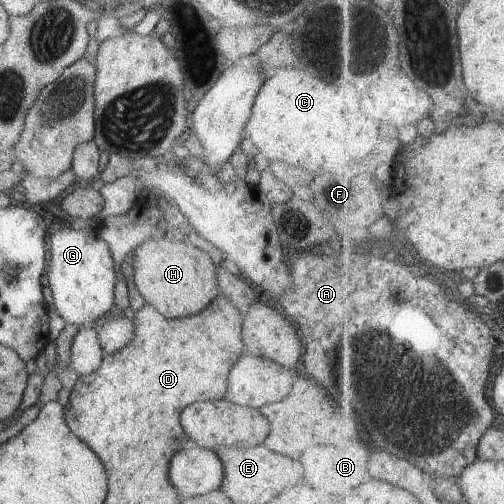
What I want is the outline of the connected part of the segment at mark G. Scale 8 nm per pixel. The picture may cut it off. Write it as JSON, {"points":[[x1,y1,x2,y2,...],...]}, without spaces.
{"points":[[64,227,47,237,48,287,52,292,53,309,64,320,65,324,93,325,99,317,106,316,113,307,114,286,117,282,114,262,105,241,99,238,96,229]]}

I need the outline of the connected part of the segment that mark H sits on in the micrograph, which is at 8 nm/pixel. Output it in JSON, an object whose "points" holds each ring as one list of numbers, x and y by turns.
{"points":[[145,239,132,250,133,284,143,301,153,306,165,319,197,314,219,294,215,267,207,253,181,241]]}

